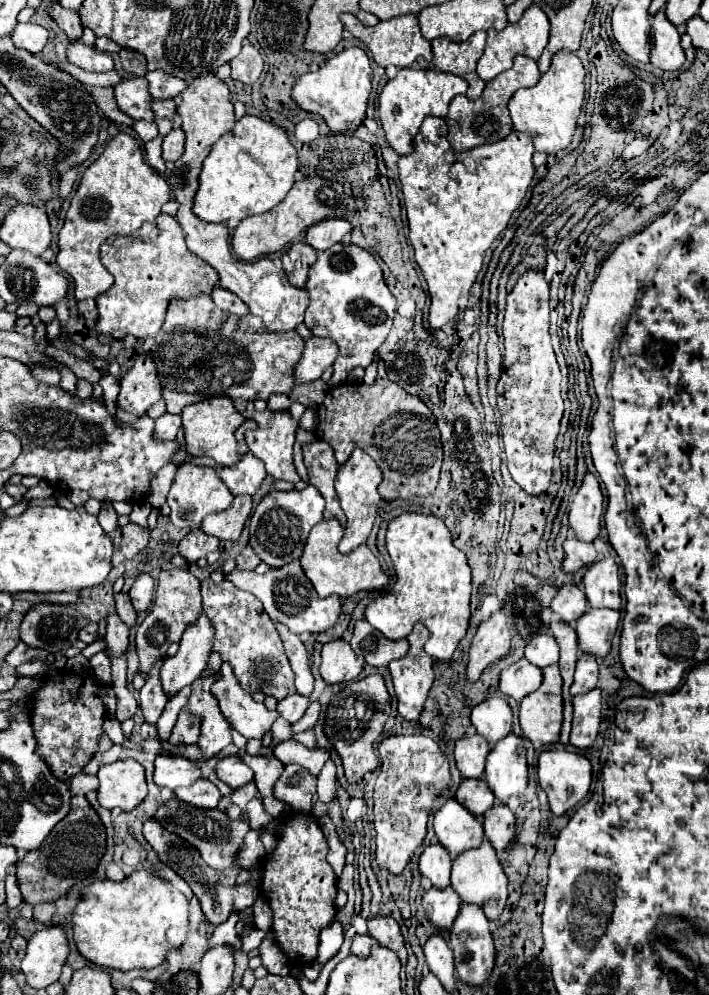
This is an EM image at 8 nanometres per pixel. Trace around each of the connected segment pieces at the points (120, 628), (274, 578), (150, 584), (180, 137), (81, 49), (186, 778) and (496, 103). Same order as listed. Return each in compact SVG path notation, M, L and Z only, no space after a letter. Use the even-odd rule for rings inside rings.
M110 614L106 618L106 648L108 654L122 656L128 648L128 626L118 618L118 614Z
M294 560L292 564L286 564L282 568L270 568L262 576L258 576L252 570L234 568L230 574L226 574L226 580L230 580L240 590L252 592L264 604L264 610L268 612L268 616L276 622L286 624L294 634L326 632L328 628L332 628L336 624L336 620L340 616L340 604L342 604L340 598L336 594L332 594L328 598L316 596L312 584L306 578L306 574L302 572L298 560Z
M140 574L136 578L136 582L130 588L130 598L132 604L136 608L136 612L144 612L150 608L152 604L152 596L154 596L154 580L150 578L150 574Z
M176 128L164 138L162 158L170 160L170 162L176 162L182 152L184 152L184 132L180 128Z
M82 40L68 42L66 46L66 58L68 62L88 70L88 72L108 72L114 70L114 62L108 54L98 52L94 46L84 44Z
M158 756L154 760L154 784L160 788L178 788L188 786L198 780L202 772L188 760L178 756Z
M516 56L514 66L510 70L502 72L500 76L496 76L494 80L490 80L480 98L476 98L476 100L468 100L466 96L452 98L452 102L448 106L448 116L446 116L446 124L448 124L446 140L450 142L452 150L464 152L474 146L482 146L482 144L490 144L490 142L498 142L498 140L506 138L512 132L512 120L510 120L510 114L506 108L508 100L512 98L512 94L518 88L534 86L538 80L540 80L540 70L538 70L536 60L532 60L528 56Z

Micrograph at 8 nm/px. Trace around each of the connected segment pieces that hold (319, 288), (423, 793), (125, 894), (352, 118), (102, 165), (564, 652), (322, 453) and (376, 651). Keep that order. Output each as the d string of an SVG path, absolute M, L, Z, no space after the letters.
M342 242L328 248L328 250L318 252L318 260L312 264L312 268L308 272L306 290L308 290L308 296L310 296L310 304L308 304L306 314L304 314L304 324L308 326L308 330L314 336L324 336L324 338L330 338L332 342L338 344L340 354L338 354L336 362L332 364L334 372L332 372L332 378L330 378L330 384L344 384L350 370L356 368L356 366L366 368L372 362L374 352L388 338L392 318L394 318L394 312L396 312L396 298L388 290L388 286L384 282L382 268L374 260L374 256L368 250L364 250L356 244L342 244Z
M388 736L378 744L380 772L374 786L374 830L376 830L376 862L392 874L402 874L414 850L426 836L430 808L450 782L448 760L438 742L432 738Z
M136 870L122 882L100 880L80 890L80 902L70 914L78 952L96 966L132 970L154 968L170 948L180 948L188 934L188 900L168 880L148 870Z
M346 48L328 58L316 72L302 74L292 88L292 100L302 110L322 116L332 132L354 132L366 118L366 102L372 88L370 74L372 68L366 52L362 48Z
M124 132L114 136L98 160L86 168L58 234L56 264L72 276L76 300L98 298L114 282L100 262L100 244L112 234L132 234L144 222L156 220L168 200L170 188L166 180L146 164L138 142Z
M552 622L550 624L552 636L556 638L558 646L560 646L560 674L564 678L564 686L562 686L562 696L564 696L564 724L562 724L562 732L560 732L560 742L566 746L568 744L568 736L570 736L570 722L572 722L572 696L570 696L570 684L572 684L572 676L574 676L574 668L578 662L578 638L576 632L570 624L564 622Z
M316 440L310 444L302 446L304 450L304 464L308 468L308 482L312 486L316 486L320 490L320 494L326 500L326 510L324 510L324 518L338 518L340 524L346 524L346 516L340 508L336 490L334 490L334 480L336 480L336 472L338 472L338 464L334 460L334 452L330 448L330 444L326 444L324 440Z
M366 620L354 624L350 646L356 654L362 654L370 666L388 666L392 660L398 660L408 652L408 640L388 640Z

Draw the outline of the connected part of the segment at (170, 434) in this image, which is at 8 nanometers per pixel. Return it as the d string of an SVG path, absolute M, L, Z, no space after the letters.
M168 412L162 414L156 420L156 424L154 424L154 436L156 436L156 440L174 440L180 424L182 424L180 416L174 416L174 414L168 414Z

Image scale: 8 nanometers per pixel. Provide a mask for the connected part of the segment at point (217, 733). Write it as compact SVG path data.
M218 674L208 678L196 678L192 682L192 694L188 700L188 710L200 718L200 736L196 740L196 746L204 754L204 758L218 756L222 748L232 744L232 734L228 722L224 722L224 716L218 710L216 698L210 694L210 686L218 680Z

